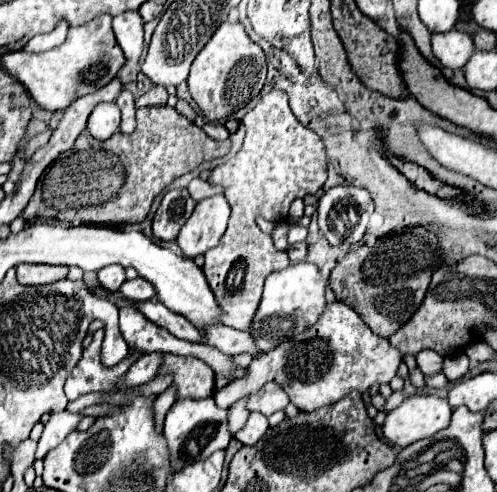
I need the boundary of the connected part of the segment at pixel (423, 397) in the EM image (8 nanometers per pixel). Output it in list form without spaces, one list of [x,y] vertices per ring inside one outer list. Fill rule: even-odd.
[[[415,394],[409,396],[399,408],[387,414],[383,424],[383,436],[399,446],[407,448],[409,444],[429,438],[439,430],[449,426],[453,408],[445,398],[433,394]]]

